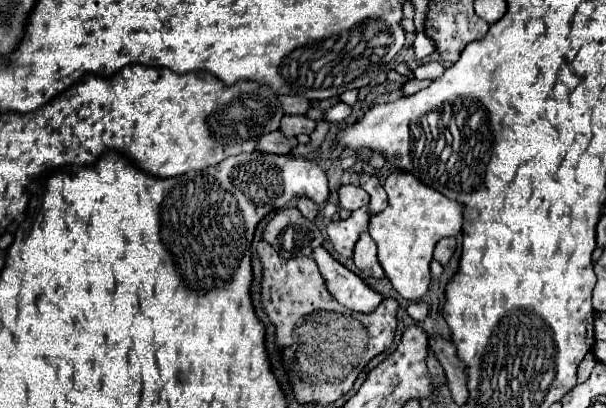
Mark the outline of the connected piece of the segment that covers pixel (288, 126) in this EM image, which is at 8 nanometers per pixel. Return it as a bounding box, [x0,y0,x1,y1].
[279,115,315,137]

